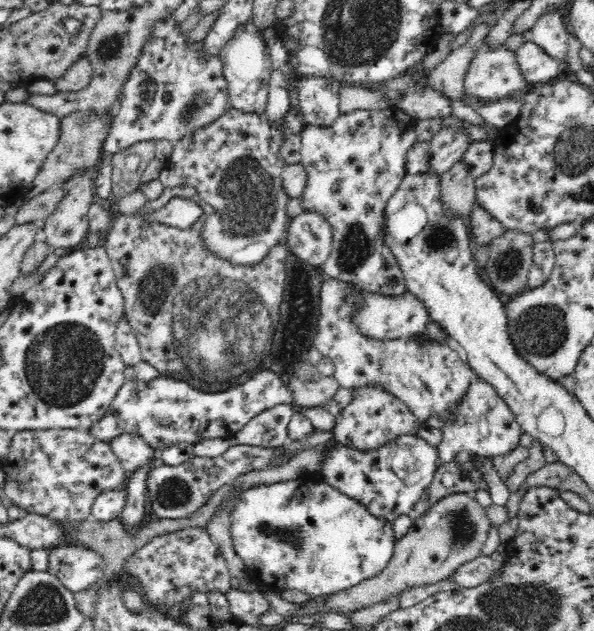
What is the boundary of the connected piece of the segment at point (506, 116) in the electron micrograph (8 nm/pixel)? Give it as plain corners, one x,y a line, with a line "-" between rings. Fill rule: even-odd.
465,92
461,102
465,106
470,106
487,124
494,128
501,128
510,125
522,111
522,102
519,98
482,100
472,97

